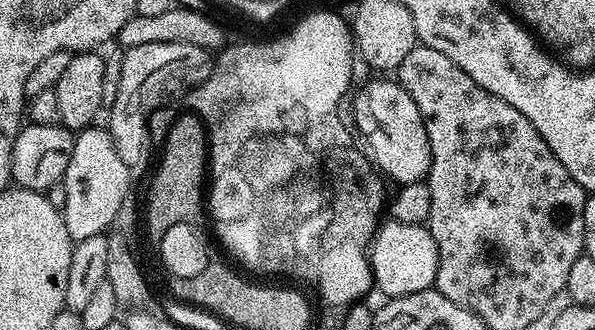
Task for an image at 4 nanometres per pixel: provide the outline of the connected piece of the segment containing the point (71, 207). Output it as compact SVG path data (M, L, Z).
M100 125L85 127L76 135L74 153L70 157L70 165L66 165L66 173L62 180L66 189L66 205L62 208L64 224L74 241L103 235L108 231L111 223L117 222L119 206L123 191L130 185L130 172L126 165L122 165L122 157L118 157L116 146L112 140L111 133Z

